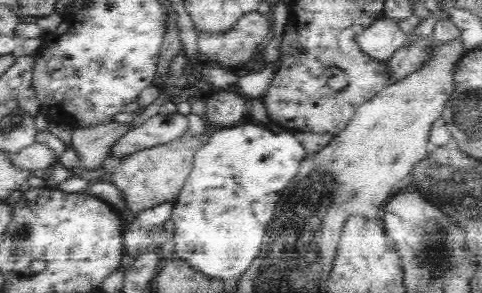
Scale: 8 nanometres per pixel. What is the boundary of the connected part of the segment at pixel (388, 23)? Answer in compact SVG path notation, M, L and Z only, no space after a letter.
M384 17L363 31L357 41L365 54L384 63L408 44L408 38L409 35L403 33L396 22Z

